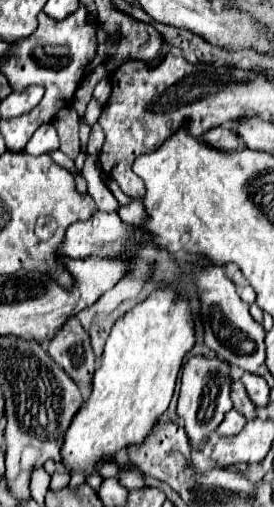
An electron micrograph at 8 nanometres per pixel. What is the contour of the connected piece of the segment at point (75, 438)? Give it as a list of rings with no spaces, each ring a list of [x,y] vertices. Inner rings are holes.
[[[169,287],[155,289],[143,303],[135,305],[121,319],[117,319],[105,343],[99,367],[93,375],[91,397],[83,403],[65,435],[65,445],[61,449],[65,469],[93,471],[101,463],[101,457],[113,455],[125,449],[127,445],[141,443],[155,425],[155,419],[167,411],[179,369],[183,365],[183,357],[193,349],[193,345],[195,345],[195,321],[191,315],[189,301],[175,295],[175,291]]]

